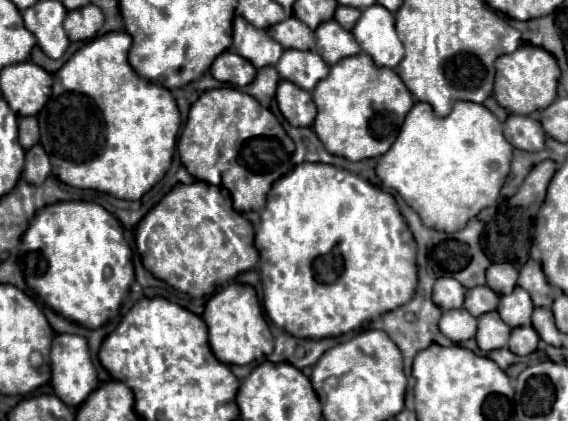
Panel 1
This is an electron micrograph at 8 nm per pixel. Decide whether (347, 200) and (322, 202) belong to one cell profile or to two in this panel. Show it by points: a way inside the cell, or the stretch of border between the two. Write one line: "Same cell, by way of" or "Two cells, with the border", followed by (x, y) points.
Same cell, by way of (334, 197)

